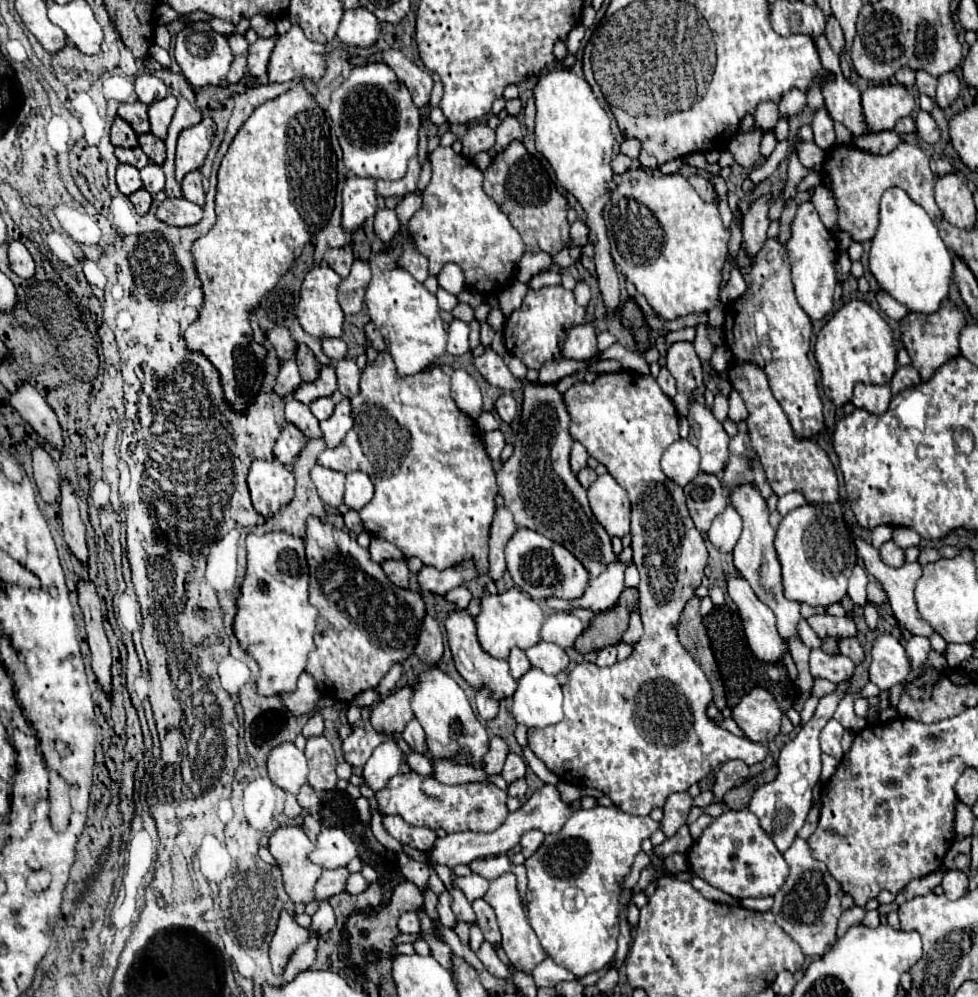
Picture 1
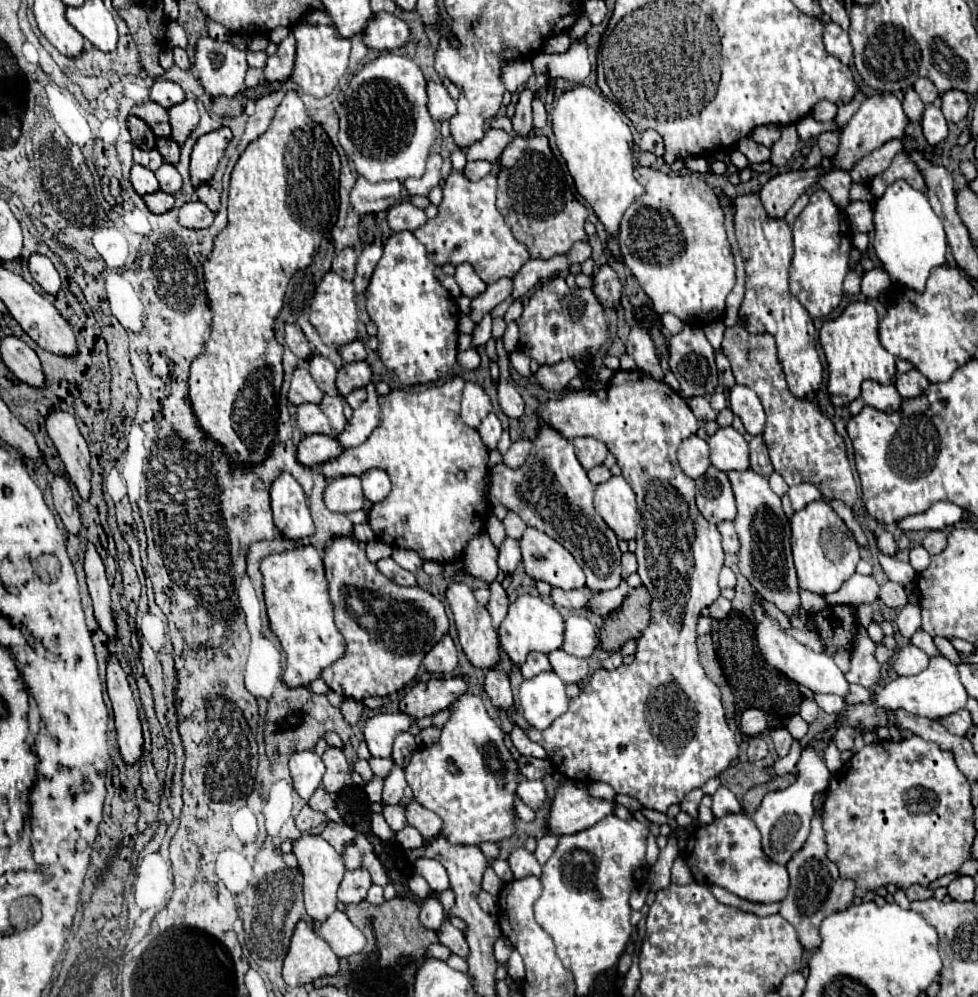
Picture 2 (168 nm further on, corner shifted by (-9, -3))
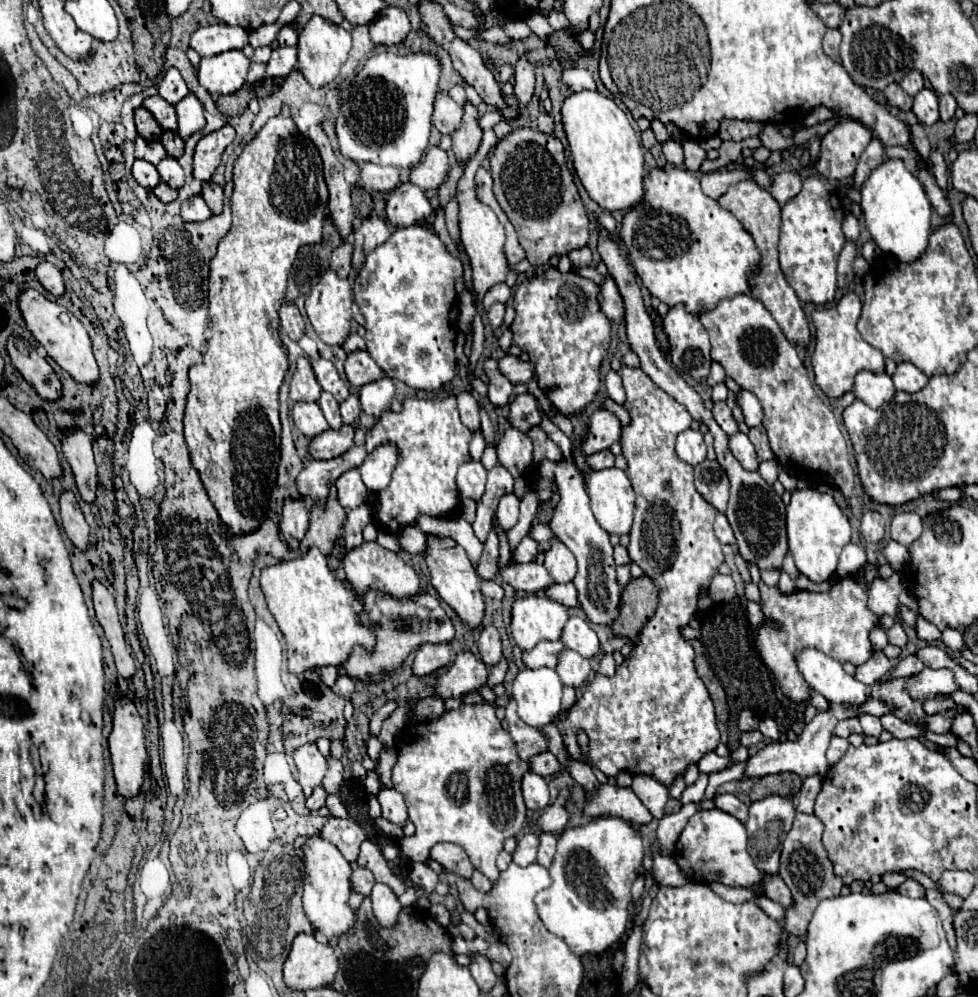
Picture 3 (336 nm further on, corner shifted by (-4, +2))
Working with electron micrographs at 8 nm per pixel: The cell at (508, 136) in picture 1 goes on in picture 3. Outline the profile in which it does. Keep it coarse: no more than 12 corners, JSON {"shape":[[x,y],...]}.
{"shape":[[520,58],[514,94],[528,104],[534,94],[534,66]]}

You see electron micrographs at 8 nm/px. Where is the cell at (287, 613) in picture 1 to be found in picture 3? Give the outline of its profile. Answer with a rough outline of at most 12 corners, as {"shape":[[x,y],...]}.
{"shape":[[318,548],[264,568],[290,672],[374,650],[376,626]]}

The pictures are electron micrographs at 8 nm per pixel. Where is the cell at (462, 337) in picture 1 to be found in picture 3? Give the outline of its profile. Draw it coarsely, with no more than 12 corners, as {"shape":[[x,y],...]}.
{"shape":[[506,282],[486,292],[482,306],[488,310],[498,300],[508,300],[512,294]]}

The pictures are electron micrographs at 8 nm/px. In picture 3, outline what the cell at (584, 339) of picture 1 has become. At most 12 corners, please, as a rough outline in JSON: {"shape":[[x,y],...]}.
{"shape":[[506,354],[498,370],[512,384],[528,384],[534,364]]}

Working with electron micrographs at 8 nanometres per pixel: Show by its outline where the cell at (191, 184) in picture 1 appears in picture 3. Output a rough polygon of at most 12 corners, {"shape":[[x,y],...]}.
{"shape":[[204,182],[202,198],[214,214],[224,208],[224,190]]}

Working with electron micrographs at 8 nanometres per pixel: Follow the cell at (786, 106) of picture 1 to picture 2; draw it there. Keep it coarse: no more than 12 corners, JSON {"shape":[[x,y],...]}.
{"shape":[[781,125],[755,127],[751,139],[771,147],[781,137]]}

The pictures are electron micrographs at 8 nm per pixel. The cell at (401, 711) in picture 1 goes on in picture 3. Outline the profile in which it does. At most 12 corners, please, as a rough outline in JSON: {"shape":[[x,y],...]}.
{"shape":[[462,652],[438,678],[440,698],[486,686],[488,666]]}

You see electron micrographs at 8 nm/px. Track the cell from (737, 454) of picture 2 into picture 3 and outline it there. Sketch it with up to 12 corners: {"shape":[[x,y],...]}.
{"shape":[[746,434],[730,436],[732,454],[746,470],[760,466]]}

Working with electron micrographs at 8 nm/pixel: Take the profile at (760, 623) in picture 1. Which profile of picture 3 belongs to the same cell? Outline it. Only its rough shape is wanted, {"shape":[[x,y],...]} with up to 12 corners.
{"shape":[[818,650],[798,654],[806,682],[828,702],[860,706],[868,686]]}

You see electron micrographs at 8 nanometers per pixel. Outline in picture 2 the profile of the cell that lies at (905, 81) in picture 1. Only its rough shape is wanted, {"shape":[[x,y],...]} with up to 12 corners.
{"shape":[[915,87],[905,91],[905,113],[911,121],[919,121],[923,101]]}

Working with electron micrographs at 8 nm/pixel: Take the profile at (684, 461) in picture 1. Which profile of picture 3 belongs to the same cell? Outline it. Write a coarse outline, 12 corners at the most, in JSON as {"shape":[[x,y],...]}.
{"shape":[[690,428],[676,440],[676,454],[692,466],[706,458],[702,434]]}

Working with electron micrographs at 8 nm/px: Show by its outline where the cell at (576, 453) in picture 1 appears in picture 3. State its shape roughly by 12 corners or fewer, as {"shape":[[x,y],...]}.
{"shape":[[598,410],[590,416],[582,442],[586,456],[620,440],[620,420]]}

